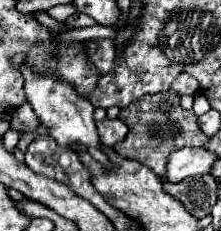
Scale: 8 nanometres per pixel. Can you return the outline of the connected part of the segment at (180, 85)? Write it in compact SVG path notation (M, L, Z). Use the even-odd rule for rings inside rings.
M180 73L180 75L174 79L174 83L172 83L170 89L176 91L178 95L198 95L198 93L200 93L198 81L196 81L192 75L188 75L188 73Z

